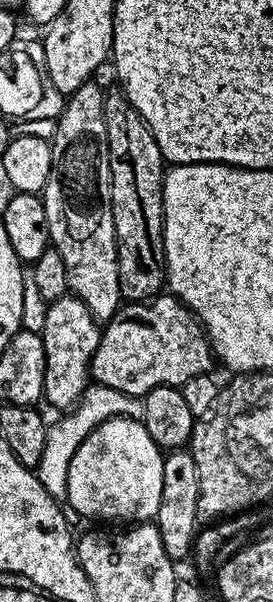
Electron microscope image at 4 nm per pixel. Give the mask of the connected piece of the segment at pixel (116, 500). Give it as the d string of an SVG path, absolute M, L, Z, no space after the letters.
M111 417L106 423L90 431L86 439L82 439L82 447L78 447L78 451L74 451L74 459L70 459L70 471L66 479L67 508L72 508L84 517L93 517L96 521L151 522L158 515L158 503L162 503L164 459L165 454L160 446L154 443L154 439L150 439L143 420Z

